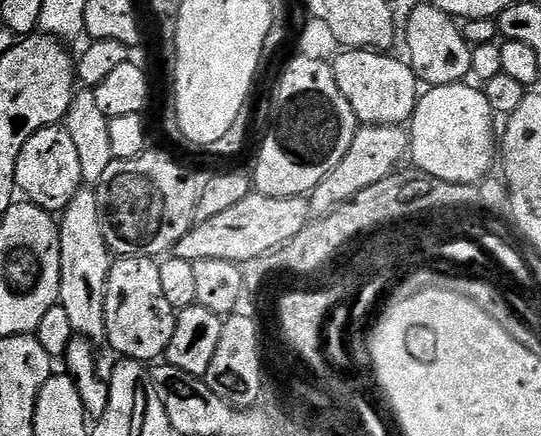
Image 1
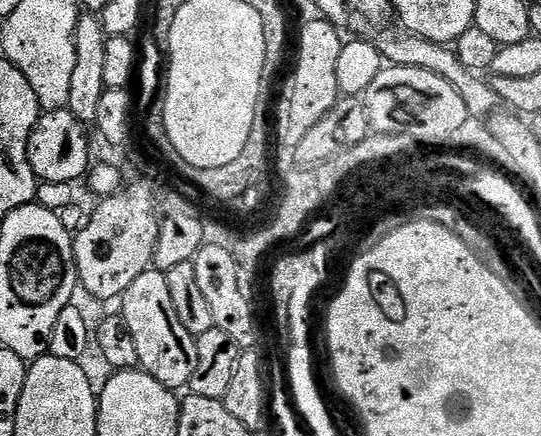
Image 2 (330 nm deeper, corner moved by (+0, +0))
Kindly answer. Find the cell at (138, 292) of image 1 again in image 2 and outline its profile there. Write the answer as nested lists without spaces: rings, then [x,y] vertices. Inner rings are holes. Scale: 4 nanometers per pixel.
[[[155,266],[138,274],[138,278],[134,278],[134,282],[130,282],[125,290],[120,306],[130,330],[130,338],[134,338],[139,367],[162,382],[162,386],[173,390],[187,389],[198,363],[198,346],[196,337],[190,334],[190,330],[186,330],[186,326],[182,326],[174,310],[167,275]]]

